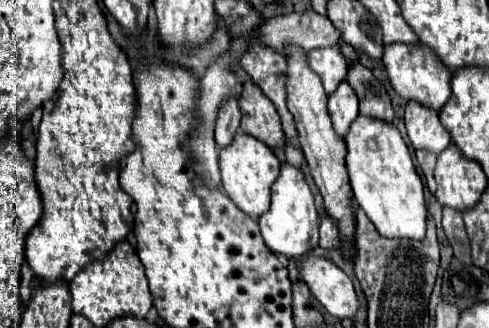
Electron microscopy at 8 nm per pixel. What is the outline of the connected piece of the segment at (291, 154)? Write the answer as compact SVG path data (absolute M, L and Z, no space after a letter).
M286 138L284 152L286 152L286 162L288 162L288 164L292 164L292 166L296 166L296 168L300 168L300 166L302 166L304 156L302 156L302 152L300 152L292 142L290 142L290 138Z

